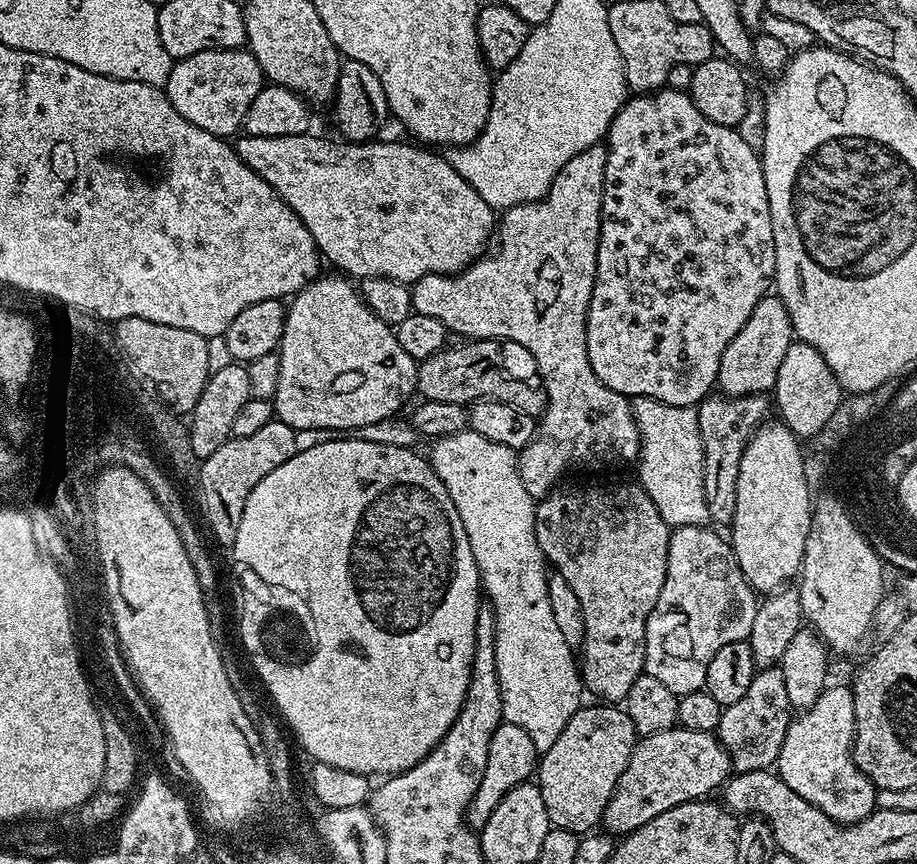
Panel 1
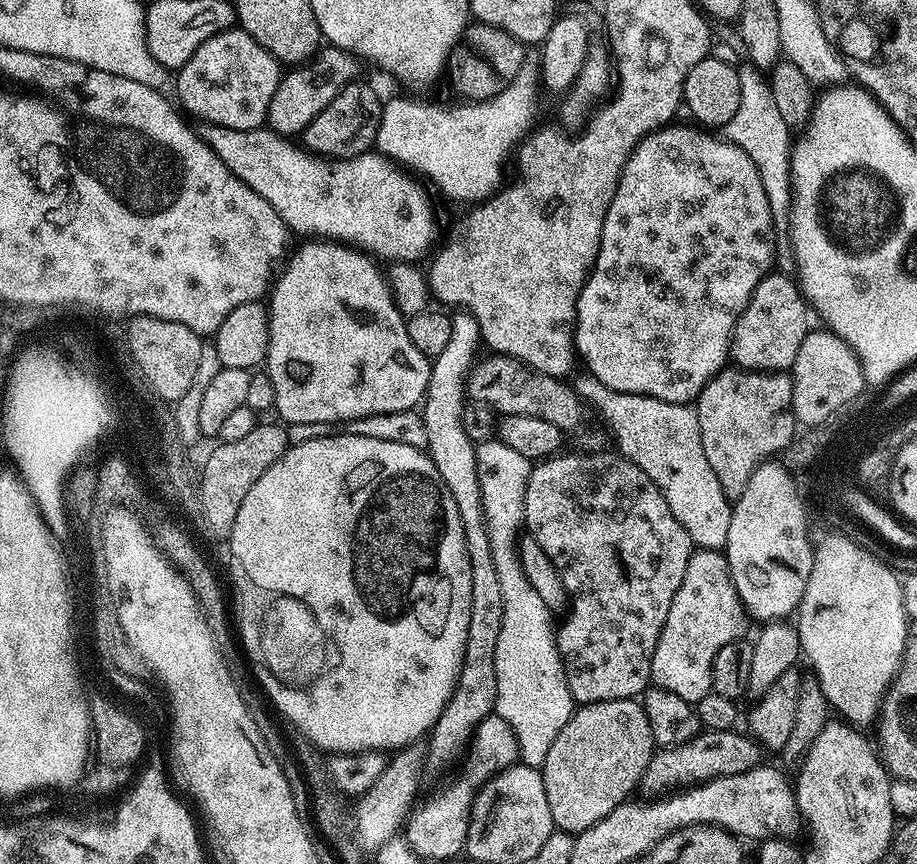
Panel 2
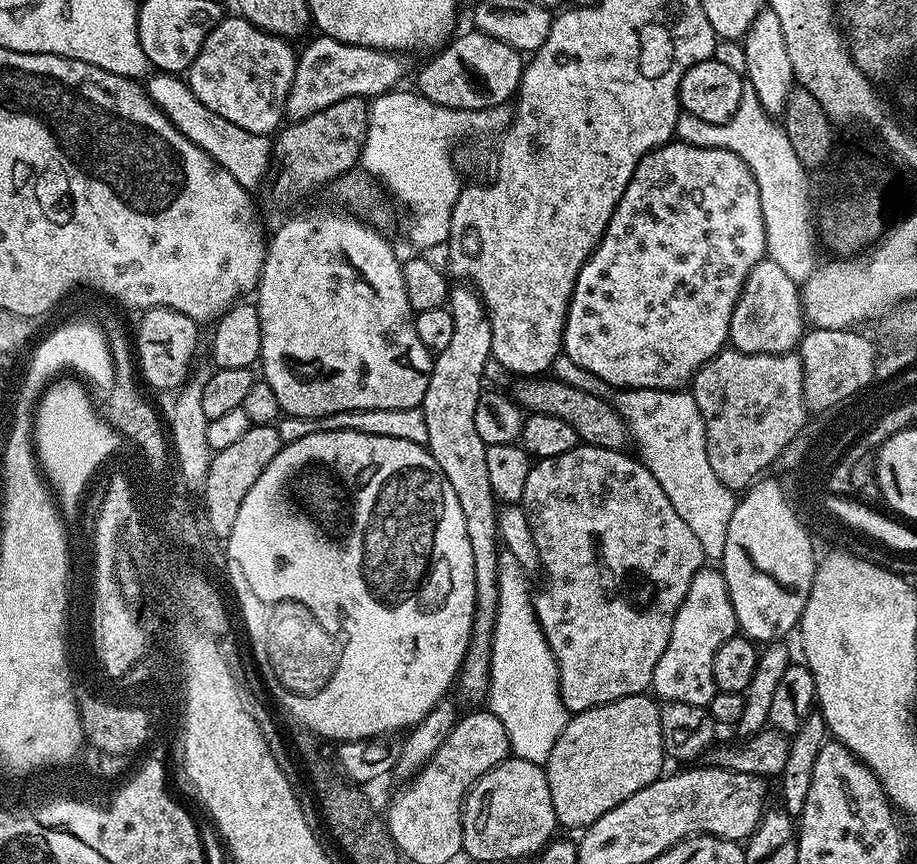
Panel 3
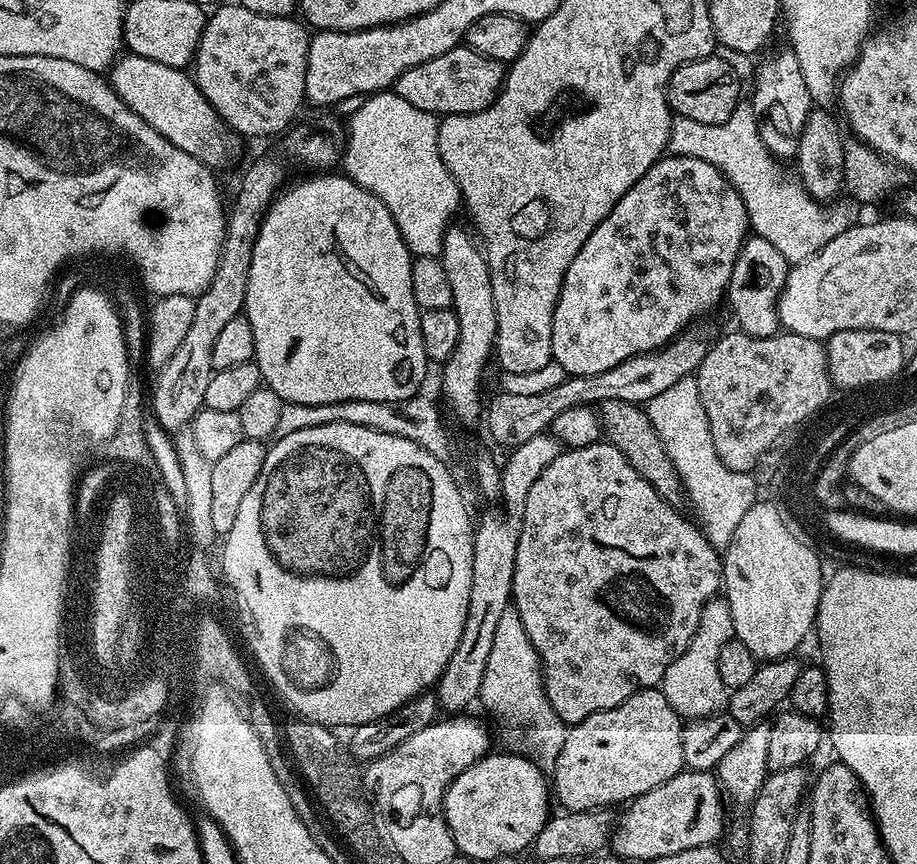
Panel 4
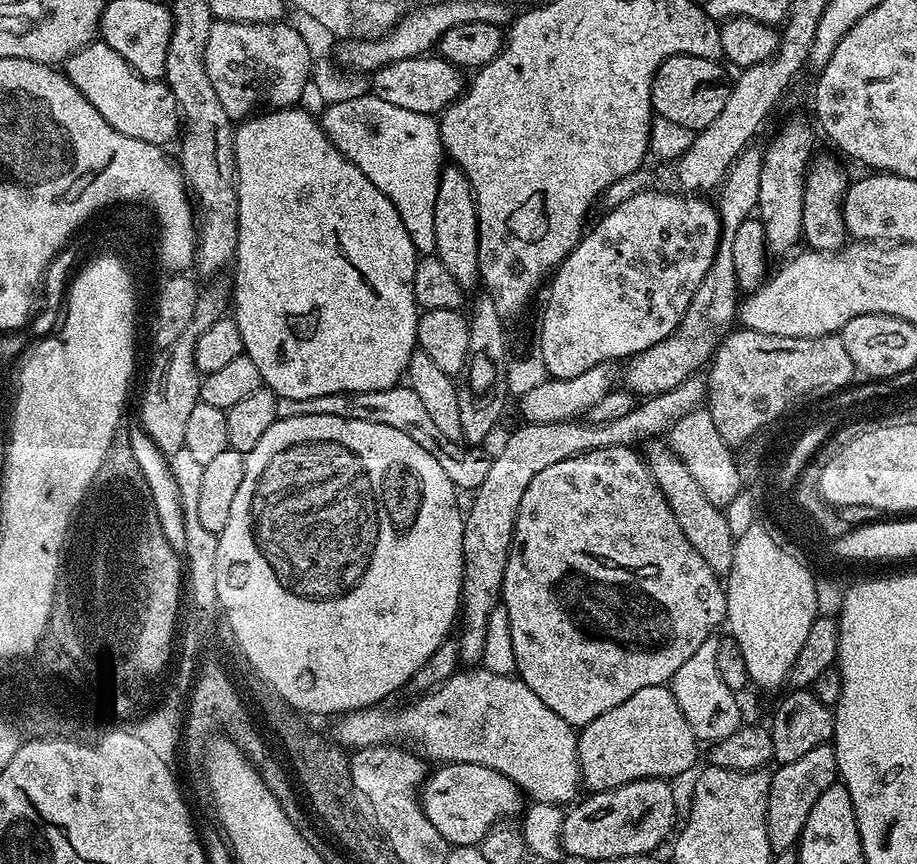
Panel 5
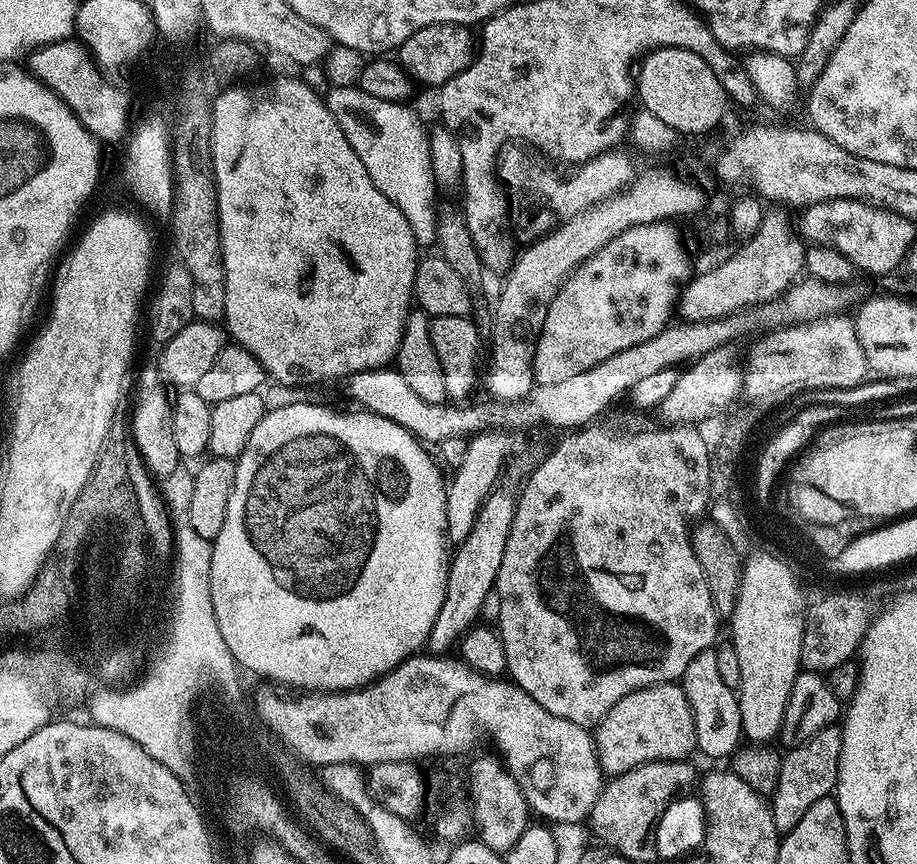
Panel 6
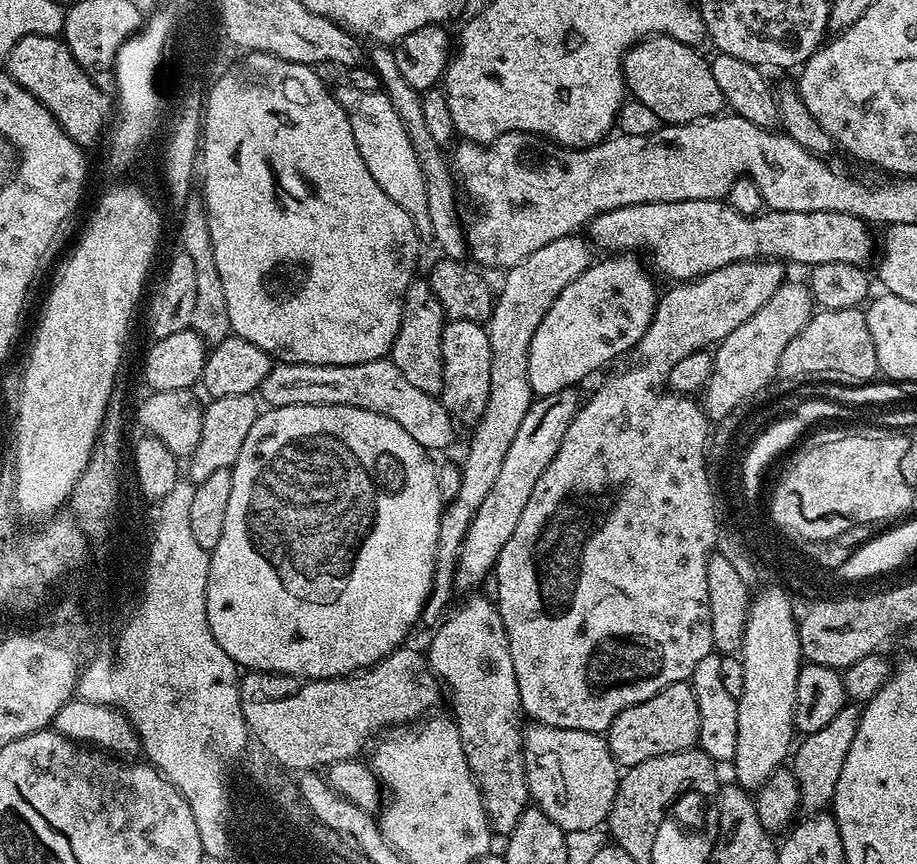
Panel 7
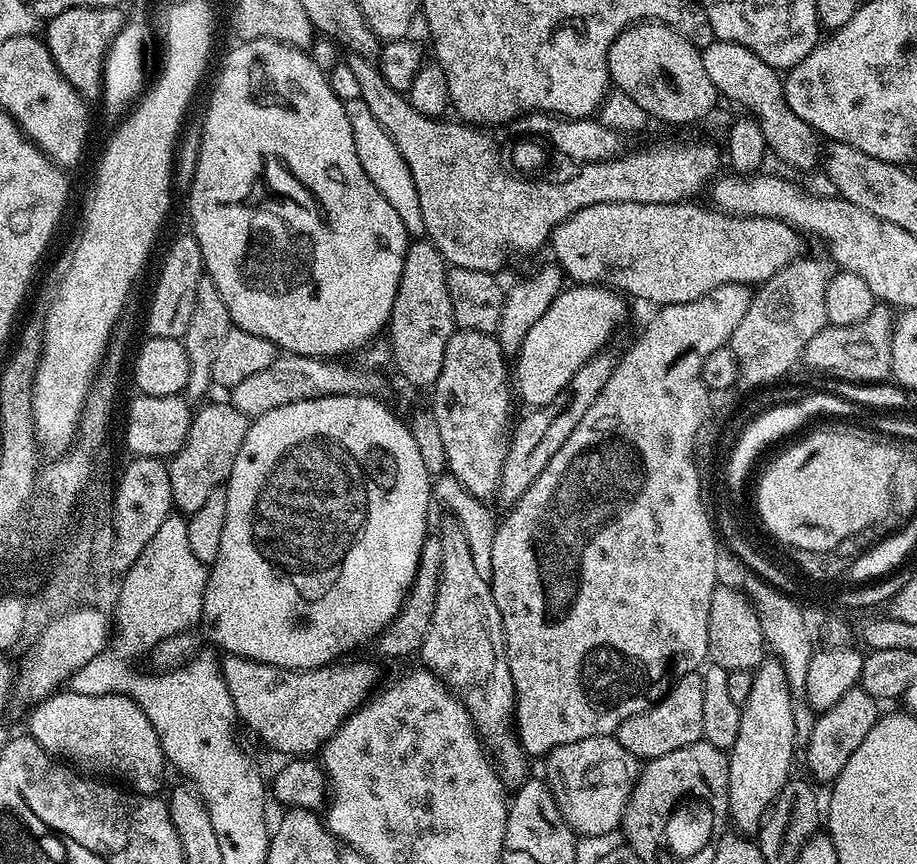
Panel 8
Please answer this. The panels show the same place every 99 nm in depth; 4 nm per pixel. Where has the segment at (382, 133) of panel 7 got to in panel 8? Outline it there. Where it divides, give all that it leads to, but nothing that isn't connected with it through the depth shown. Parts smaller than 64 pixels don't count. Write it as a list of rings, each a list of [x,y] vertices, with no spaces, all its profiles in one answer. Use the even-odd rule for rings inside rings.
[[[362,99],[347,101],[344,105],[346,118],[350,118],[350,130],[354,130],[354,150],[358,150],[358,162],[362,162],[362,170],[366,170],[366,178],[378,186],[378,194],[390,202],[390,206],[402,218],[402,226],[406,226],[409,237],[420,238],[425,235],[421,203],[414,179],[410,174],[405,158],[399,153],[398,146],[390,134],[386,132],[378,119],[374,118]]]

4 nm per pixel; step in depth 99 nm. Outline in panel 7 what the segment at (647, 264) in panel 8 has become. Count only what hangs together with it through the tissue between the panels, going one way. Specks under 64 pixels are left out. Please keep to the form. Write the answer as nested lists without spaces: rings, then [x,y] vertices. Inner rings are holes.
[[[679,200],[678,202],[662,202],[661,204],[631,204],[625,208],[615,208],[609,212],[603,212],[595,216],[587,225],[586,236],[597,249],[599,249],[598,247],[605,248],[603,251],[608,254],[632,254],[640,250],[636,248],[644,247],[645,253],[643,252],[643,255],[646,257],[646,260],[646,255],[648,255],[649,261],[647,260],[647,263],[657,277],[665,276],[668,282],[683,282],[686,280],[696,280],[699,276],[706,275],[707,272],[713,272],[722,266],[730,266],[739,260],[774,260],[777,262],[787,262],[789,265],[792,263],[805,264],[805,266],[814,264],[859,264],[864,266],[867,265],[867,260],[871,256],[873,259],[874,256],[874,244],[872,248],[872,236],[868,231],[870,231],[869,225],[865,221],[859,220],[854,214],[844,214],[834,210],[818,210],[817,212],[773,212],[765,210],[759,216],[743,216],[738,214],[738,210],[731,208],[724,200]]]

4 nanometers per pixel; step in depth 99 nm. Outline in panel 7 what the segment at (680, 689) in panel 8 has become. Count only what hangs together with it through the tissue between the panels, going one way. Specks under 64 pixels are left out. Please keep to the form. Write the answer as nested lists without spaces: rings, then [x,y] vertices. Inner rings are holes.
[[[691,683],[671,684],[654,694],[654,698],[622,710],[622,714],[618,714],[608,728],[606,739],[610,754],[616,759],[617,765],[625,769],[634,767],[638,762],[646,762],[646,758],[697,747],[700,739],[698,698],[694,698]]]

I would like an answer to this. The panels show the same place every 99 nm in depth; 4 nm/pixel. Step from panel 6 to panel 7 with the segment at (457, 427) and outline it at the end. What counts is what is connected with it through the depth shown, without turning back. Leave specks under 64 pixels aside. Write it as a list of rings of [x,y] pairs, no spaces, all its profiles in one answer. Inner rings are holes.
[[[391,359],[371,360],[370,362],[358,362],[346,366],[334,366],[333,364],[282,364],[273,363],[270,374],[266,374],[266,382],[262,382],[258,393],[259,399],[268,408],[281,408],[282,406],[354,406],[358,410],[370,410],[374,414],[382,414],[390,418],[390,422],[398,422],[414,442],[418,442],[425,450],[432,448],[448,448],[451,446],[456,432],[452,415],[446,410],[446,406],[437,397],[418,390],[398,370],[398,366],[392,364]]]

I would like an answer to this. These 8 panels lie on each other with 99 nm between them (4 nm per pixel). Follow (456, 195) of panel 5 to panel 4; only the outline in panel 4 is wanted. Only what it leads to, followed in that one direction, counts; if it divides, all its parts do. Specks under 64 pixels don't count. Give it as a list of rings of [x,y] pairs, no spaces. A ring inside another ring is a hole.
[[[459,222],[448,225],[438,257],[442,262],[442,270],[446,270],[446,278],[450,281],[451,310],[458,318],[458,346],[454,346],[454,354],[443,361],[444,373],[440,376],[440,388],[444,391],[444,400],[448,403],[449,410],[462,423],[479,425],[482,420],[480,378],[488,358],[490,360],[494,354],[498,318],[492,285],[493,271],[488,267],[488,257],[477,237],[465,228]]]

